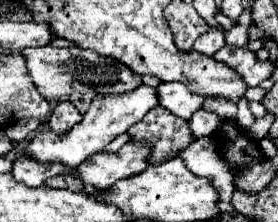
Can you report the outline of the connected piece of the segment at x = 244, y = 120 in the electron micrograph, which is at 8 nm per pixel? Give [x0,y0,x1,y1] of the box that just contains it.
[236,97,256,128]

